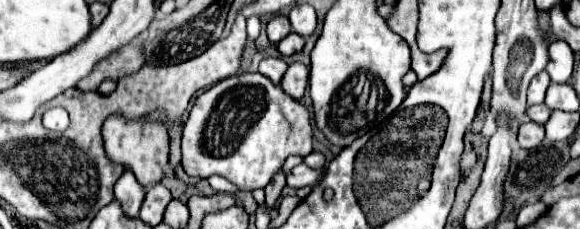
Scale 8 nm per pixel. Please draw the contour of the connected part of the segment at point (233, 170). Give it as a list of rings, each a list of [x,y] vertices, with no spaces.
[[[239,73],[215,83],[195,99],[183,127],[181,165],[191,177],[221,175],[241,191],[265,187],[289,155],[313,153],[309,109],[261,73]]]

